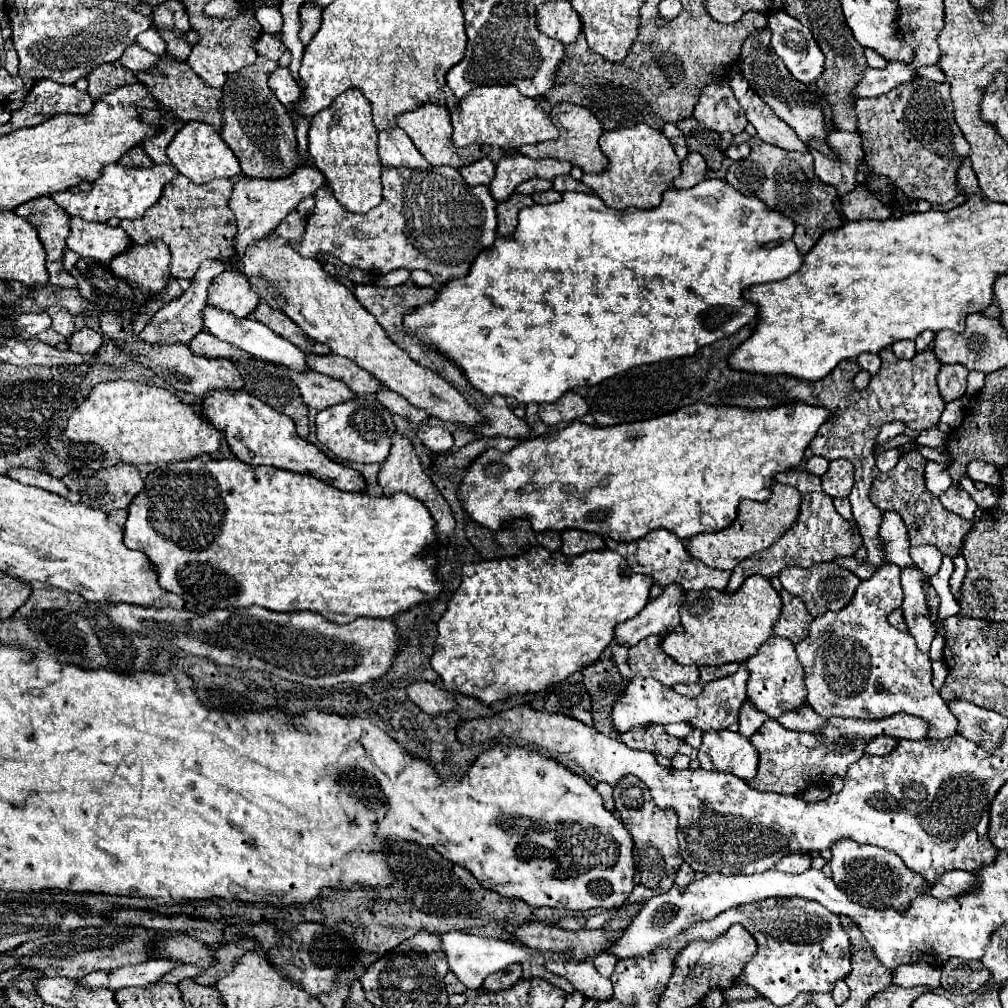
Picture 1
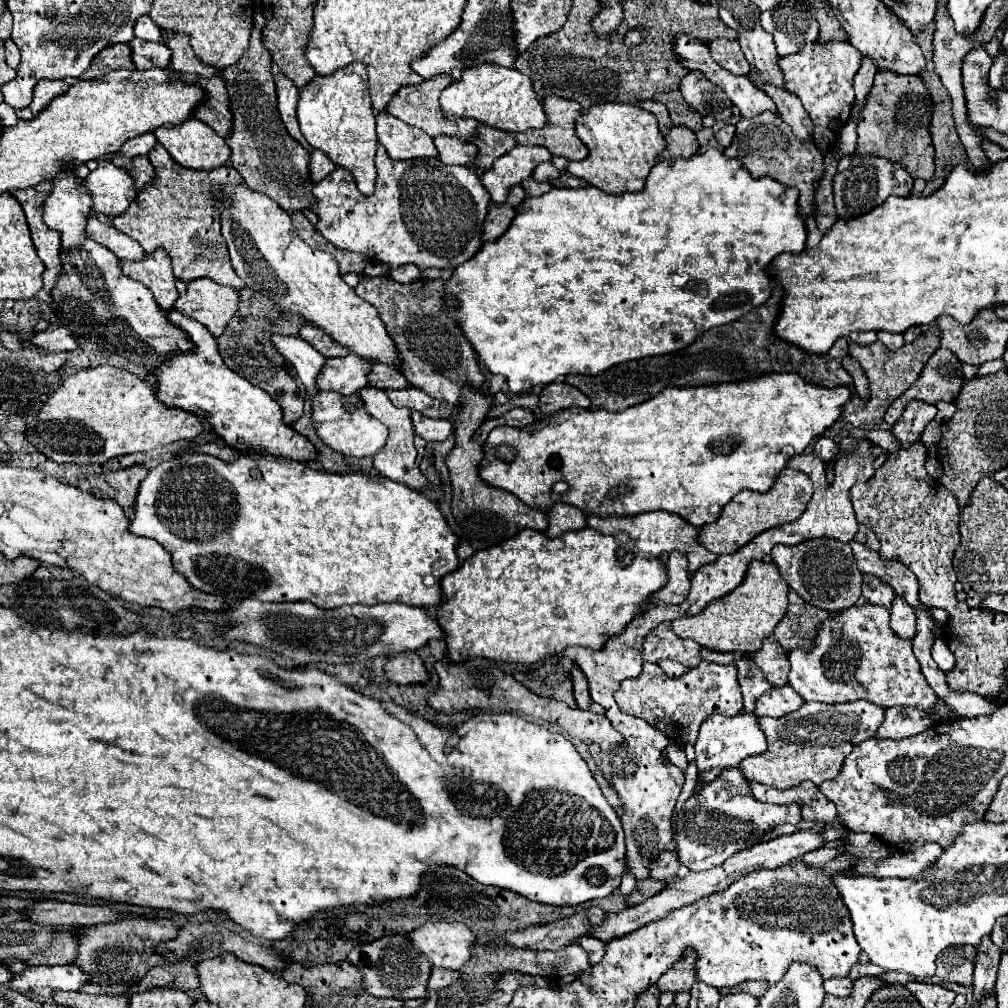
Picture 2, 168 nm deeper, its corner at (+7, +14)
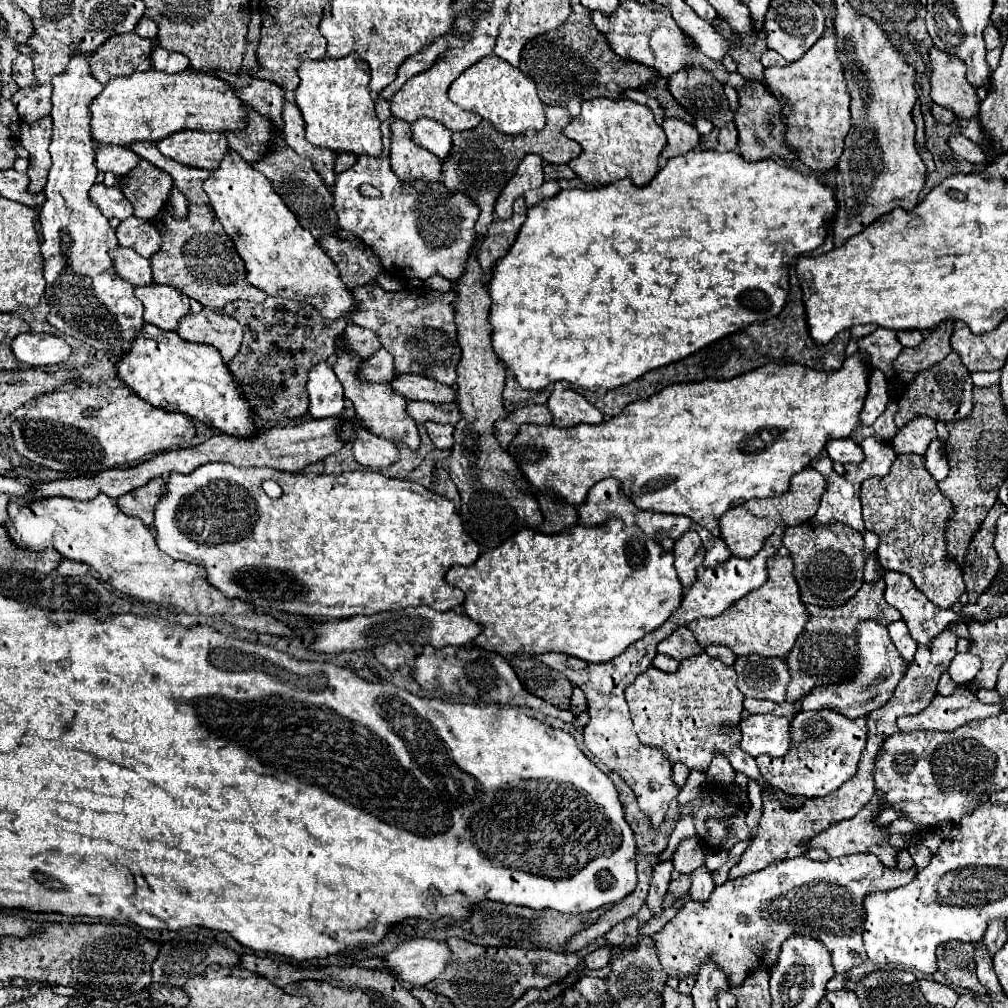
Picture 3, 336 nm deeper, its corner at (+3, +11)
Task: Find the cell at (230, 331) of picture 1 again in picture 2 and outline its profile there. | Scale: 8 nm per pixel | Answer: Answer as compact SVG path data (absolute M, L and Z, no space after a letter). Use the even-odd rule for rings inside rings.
M270 334L268 336L270 342L276 346L276 350L296 368L300 380L304 382L306 390L310 394L316 394L316 386L314 386L314 378L320 372L320 368L324 366L326 358L322 354L318 354L308 342L304 342L302 338L296 336L286 336L286 334Z

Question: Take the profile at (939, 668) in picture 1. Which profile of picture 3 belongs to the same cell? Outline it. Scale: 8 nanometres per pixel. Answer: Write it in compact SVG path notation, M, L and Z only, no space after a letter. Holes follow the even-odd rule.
M958 653L948 669L948 675L958 683L964 685L968 681L972 681L976 677L976 673L980 671L982 661L978 657L974 657L972 653Z

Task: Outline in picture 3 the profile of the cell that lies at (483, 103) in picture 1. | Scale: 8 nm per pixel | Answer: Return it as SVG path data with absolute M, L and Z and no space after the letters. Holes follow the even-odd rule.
M496 55L484 57L462 71L462 75L452 81L448 95L456 105L478 113L506 135L520 135L528 129L540 131L546 121L542 101L536 95L536 85L520 69L512 67Z

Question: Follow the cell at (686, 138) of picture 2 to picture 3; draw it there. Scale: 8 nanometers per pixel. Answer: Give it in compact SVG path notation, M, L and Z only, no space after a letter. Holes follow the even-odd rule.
M674 117L666 119L662 123L662 129L668 135L668 145L662 151L664 159L684 155L684 153L692 151L700 141L700 133L696 131L696 127L686 123L686 121L682 121L682 119L674 119Z

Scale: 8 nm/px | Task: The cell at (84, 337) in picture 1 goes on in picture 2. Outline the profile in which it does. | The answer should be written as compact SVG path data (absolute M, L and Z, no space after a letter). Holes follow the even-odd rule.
M50 324L48 330L38 332L32 340L34 346L48 350L48 352L58 352L58 350L74 350L78 346L76 336L68 330L64 324Z

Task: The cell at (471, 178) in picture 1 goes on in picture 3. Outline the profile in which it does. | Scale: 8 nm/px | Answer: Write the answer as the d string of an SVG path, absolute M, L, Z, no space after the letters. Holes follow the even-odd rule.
M422 117L410 125L412 131L412 141L420 145L422 149L428 149L436 157L446 157L448 149L452 149L452 139L450 139L450 129L446 129L442 123Z

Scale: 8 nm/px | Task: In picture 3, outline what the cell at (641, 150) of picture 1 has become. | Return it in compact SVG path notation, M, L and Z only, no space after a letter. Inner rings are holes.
M592 99L582 103L582 111L562 131L568 139L580 143L582 155L572 159L568 167L584 181L608 185L620 179L632 179L644 187L658 173L658 157L666 145L666 133L656 125L652 111L630 99Z

